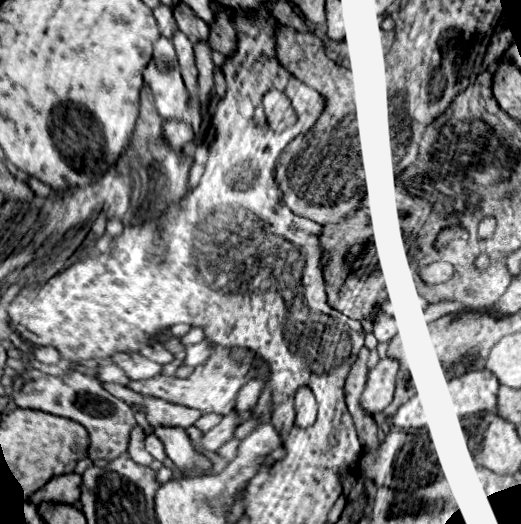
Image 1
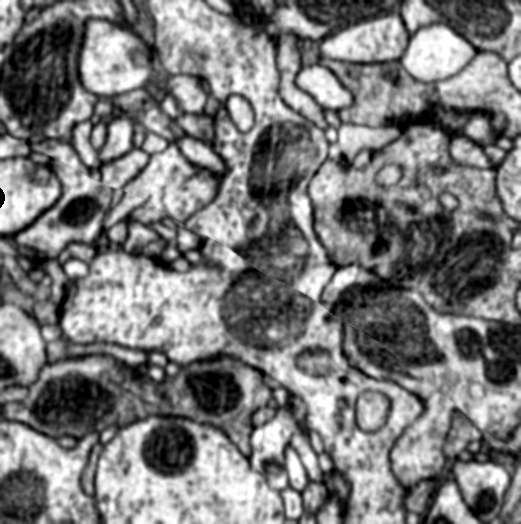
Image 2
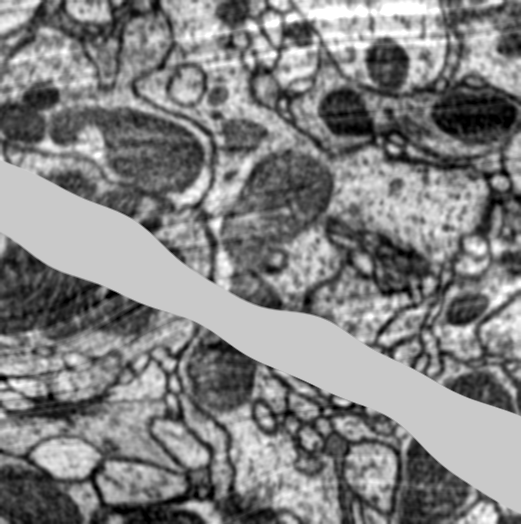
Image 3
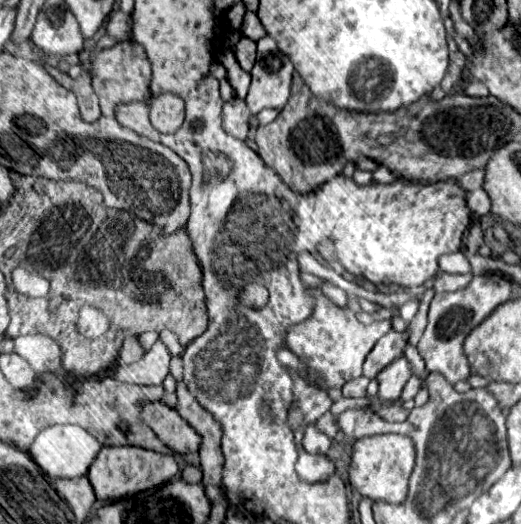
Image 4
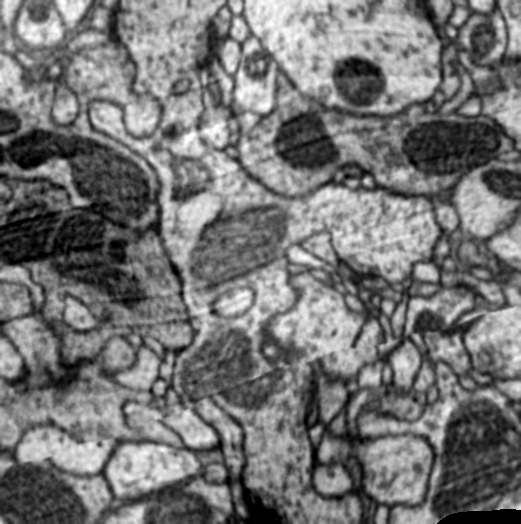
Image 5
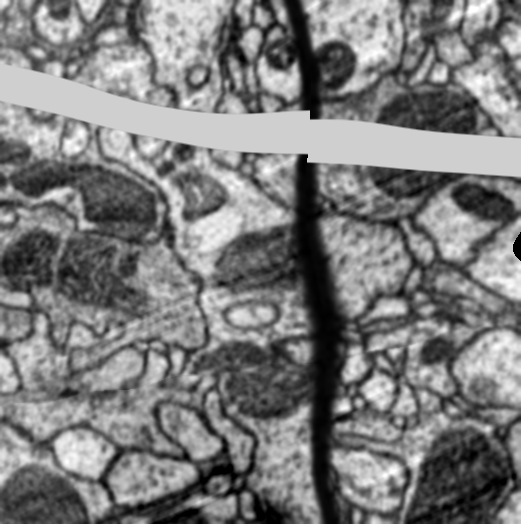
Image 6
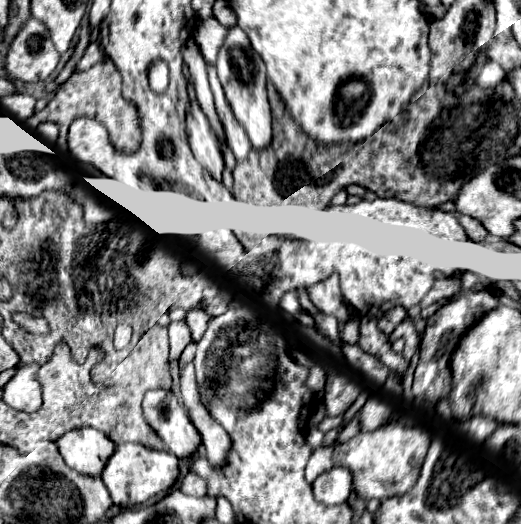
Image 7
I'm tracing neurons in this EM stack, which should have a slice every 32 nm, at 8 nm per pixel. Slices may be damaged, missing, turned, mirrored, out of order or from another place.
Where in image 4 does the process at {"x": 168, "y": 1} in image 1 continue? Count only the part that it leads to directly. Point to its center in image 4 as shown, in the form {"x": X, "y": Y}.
{"x": 235, "y": 17}

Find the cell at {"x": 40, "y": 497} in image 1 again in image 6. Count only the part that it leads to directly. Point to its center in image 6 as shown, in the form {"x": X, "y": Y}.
{"x": 501, "y": 417}

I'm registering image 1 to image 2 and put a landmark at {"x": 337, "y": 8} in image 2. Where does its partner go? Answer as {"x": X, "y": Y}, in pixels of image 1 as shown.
{"x": 423, "y": 447}

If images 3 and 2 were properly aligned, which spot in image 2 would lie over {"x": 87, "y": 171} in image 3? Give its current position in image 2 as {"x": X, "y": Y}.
{"x": 440, "y": 302}

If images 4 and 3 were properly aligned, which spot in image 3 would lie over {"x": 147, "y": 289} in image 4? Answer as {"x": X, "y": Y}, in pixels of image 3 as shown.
{"x": 129, "y": 318}

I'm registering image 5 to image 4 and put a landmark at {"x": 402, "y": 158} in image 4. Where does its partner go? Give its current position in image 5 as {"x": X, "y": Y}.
{"x": 389, "y": 167}

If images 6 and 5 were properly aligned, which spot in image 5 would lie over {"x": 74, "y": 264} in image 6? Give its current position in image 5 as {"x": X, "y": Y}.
{"x": 67, "y": 239}

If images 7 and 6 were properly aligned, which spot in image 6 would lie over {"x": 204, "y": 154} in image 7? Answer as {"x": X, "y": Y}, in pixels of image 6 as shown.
{"x": 220, "y": 155}

